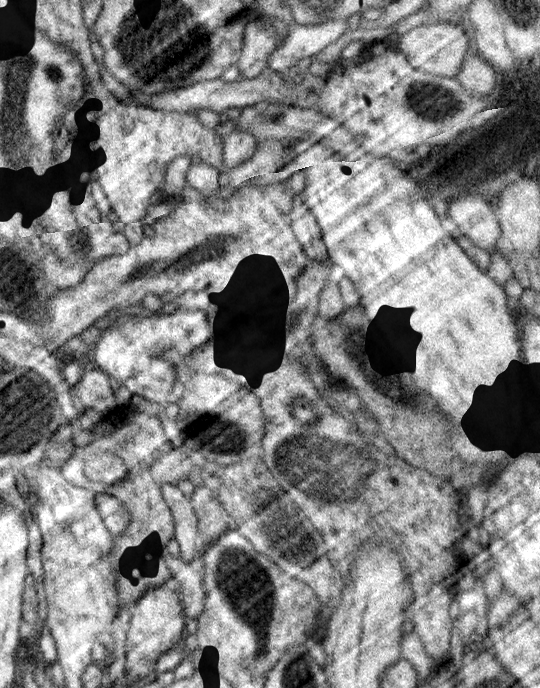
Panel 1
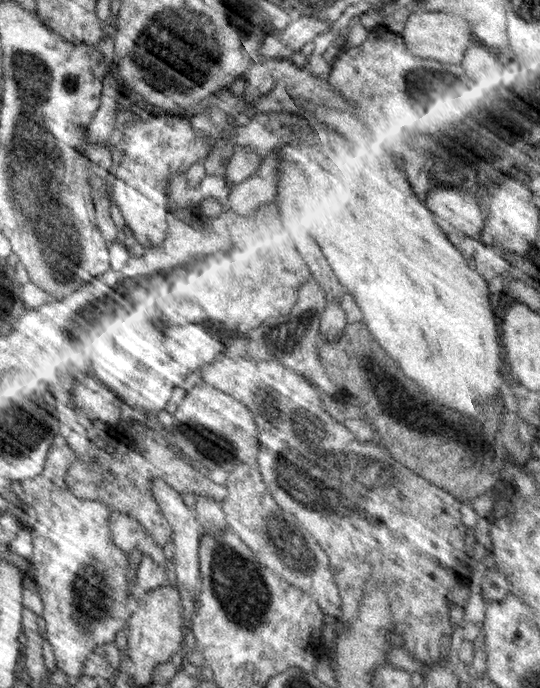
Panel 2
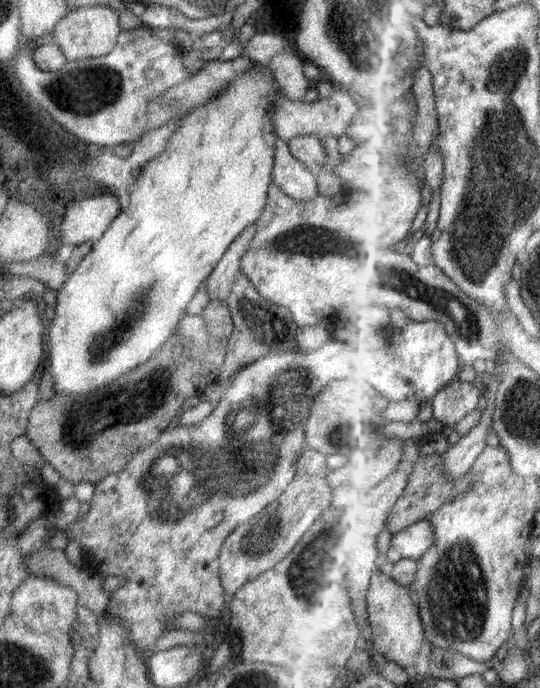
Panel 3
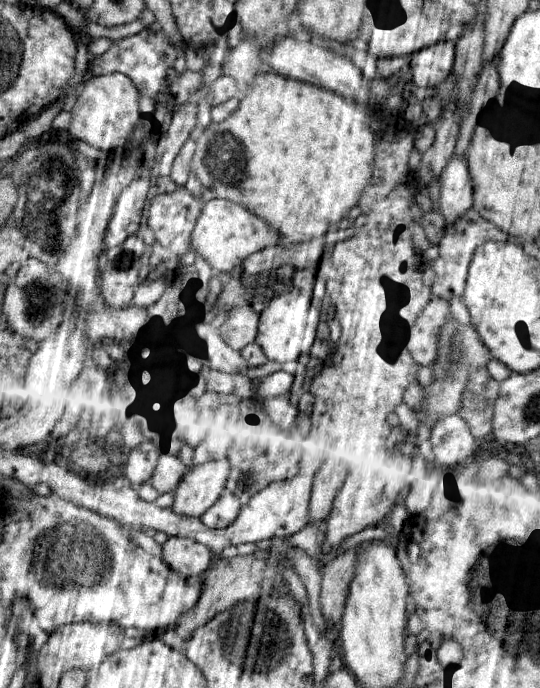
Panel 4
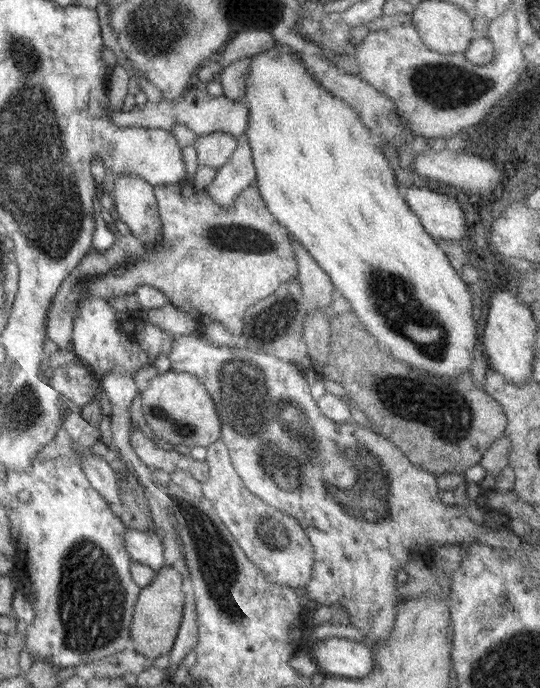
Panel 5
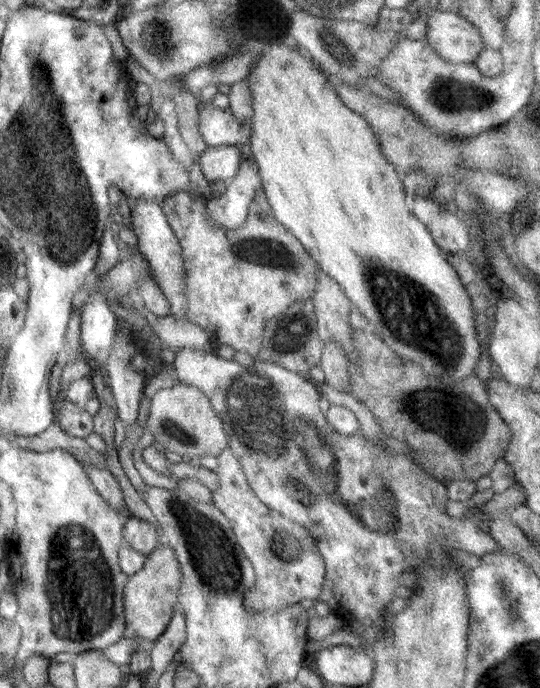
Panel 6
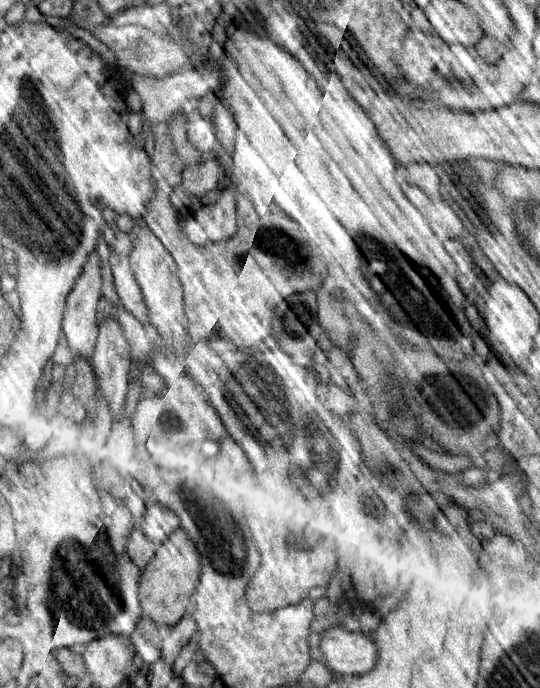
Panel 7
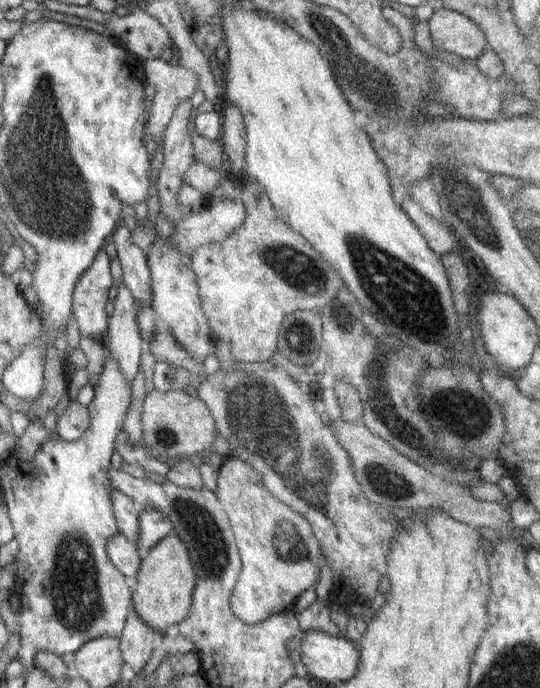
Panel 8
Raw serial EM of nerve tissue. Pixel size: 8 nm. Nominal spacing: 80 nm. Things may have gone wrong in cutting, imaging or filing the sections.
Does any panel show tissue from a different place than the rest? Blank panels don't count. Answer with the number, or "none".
4

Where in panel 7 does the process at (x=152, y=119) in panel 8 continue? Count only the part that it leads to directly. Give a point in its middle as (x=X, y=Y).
(x=161, y=97)

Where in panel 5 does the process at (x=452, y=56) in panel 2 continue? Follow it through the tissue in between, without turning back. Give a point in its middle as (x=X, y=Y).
(x=442, y=27)

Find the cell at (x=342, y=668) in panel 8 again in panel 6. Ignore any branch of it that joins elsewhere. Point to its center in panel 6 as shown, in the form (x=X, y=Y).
(x=344, y=665)

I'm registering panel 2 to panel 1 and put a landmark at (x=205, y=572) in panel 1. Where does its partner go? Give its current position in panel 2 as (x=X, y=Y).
(x=204, y=582)

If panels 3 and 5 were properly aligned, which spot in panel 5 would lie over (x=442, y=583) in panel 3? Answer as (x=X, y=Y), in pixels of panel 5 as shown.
(x=106, y=588)

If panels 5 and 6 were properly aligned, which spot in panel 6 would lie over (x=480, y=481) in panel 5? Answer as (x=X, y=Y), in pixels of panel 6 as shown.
(x=490, y=493)

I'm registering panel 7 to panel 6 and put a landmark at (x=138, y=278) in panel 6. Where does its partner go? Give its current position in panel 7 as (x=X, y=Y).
(x=126, y=287)

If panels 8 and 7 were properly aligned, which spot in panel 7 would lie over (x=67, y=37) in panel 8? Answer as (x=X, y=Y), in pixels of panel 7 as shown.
(x=55, y=46)

